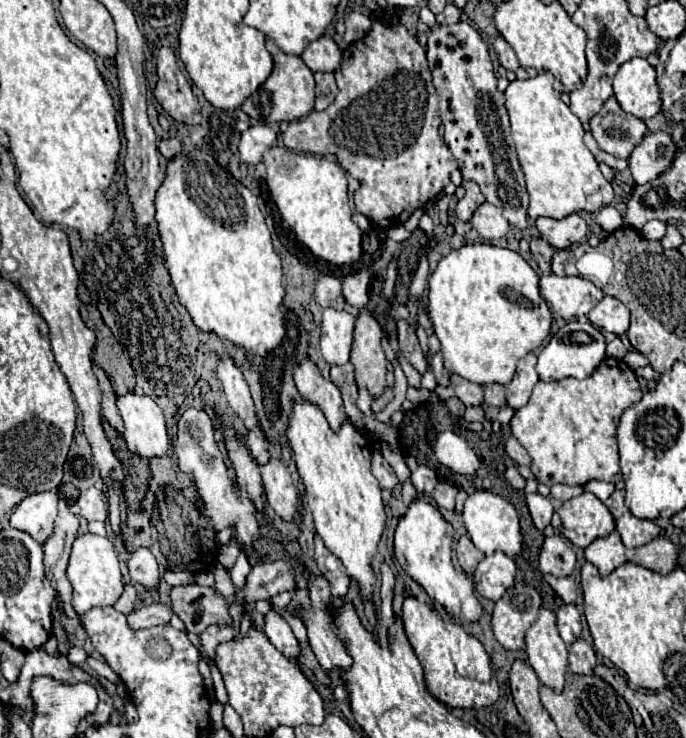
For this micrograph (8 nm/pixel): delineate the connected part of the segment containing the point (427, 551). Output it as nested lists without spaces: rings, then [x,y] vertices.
[[[414,501],[410,503],[404,517],[400,517],[396,533],[394,533],[394,557],[402,565],[402,569],[424,587],[424,591],[440,603],[450,617],[460,623],[476,621],[482,615],[482,607],[474,595],[474,583],[464,572],[457,571],[452,565],[453,528],[440,515],[438,507]]]

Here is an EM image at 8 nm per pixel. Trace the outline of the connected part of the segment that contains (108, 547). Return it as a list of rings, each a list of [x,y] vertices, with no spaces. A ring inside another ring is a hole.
[[[80,535],[76,537],[70,553],[70,563],[68,563],[68,579],[74,587],[72,591],[72,607],[78,615],[86,613],[92,607],[102,607],[102,605],[114,605],[116,599],[120,597],[124,585],[122,585],[122,573],[118,567],[118,557],[116,557],[116,547],[110,539],[100,537],[100,535]]]

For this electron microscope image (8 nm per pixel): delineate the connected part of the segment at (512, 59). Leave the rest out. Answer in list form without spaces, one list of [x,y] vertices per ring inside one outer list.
[[[496,37],[496,41],[494,41],[494,51],[496,51],[498,61],[502,63],[502,67],[504,67],[504,69],[508,69],[508,71],[516,71],[516,69],[520,67],[520,65],[518,65],[518,59],[516,59],[514,49],[506,43],[506,39],[504,39],[504,37]]]

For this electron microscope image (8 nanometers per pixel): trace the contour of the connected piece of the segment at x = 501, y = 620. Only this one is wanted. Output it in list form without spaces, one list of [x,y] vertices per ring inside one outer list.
[[[516,583],[502,599],[496,601],[492,613],[492,629],[500,645],[506,649],[524,647],[524,633],[536,621],[542,597],[534,587]]]

